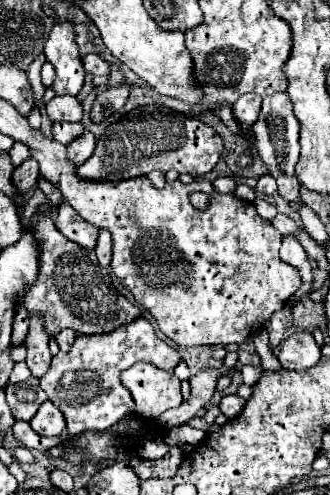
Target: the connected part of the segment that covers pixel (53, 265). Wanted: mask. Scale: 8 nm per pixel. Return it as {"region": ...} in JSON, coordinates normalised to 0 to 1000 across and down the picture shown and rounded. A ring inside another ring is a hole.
{"region":[[[158,432],[115,440],[103,465],[115,469],[115,485],[127,485],[121,558],[79,582],[73,618],[85,630],[127,634],[152,679],[170,679],[194,663],[224,663],[236,675],[321,675],[430,638],[418,618],[345,586],[327,545],[297,533],[285,505],[261,509],[261,501],[200,485],[170,465]]]}

